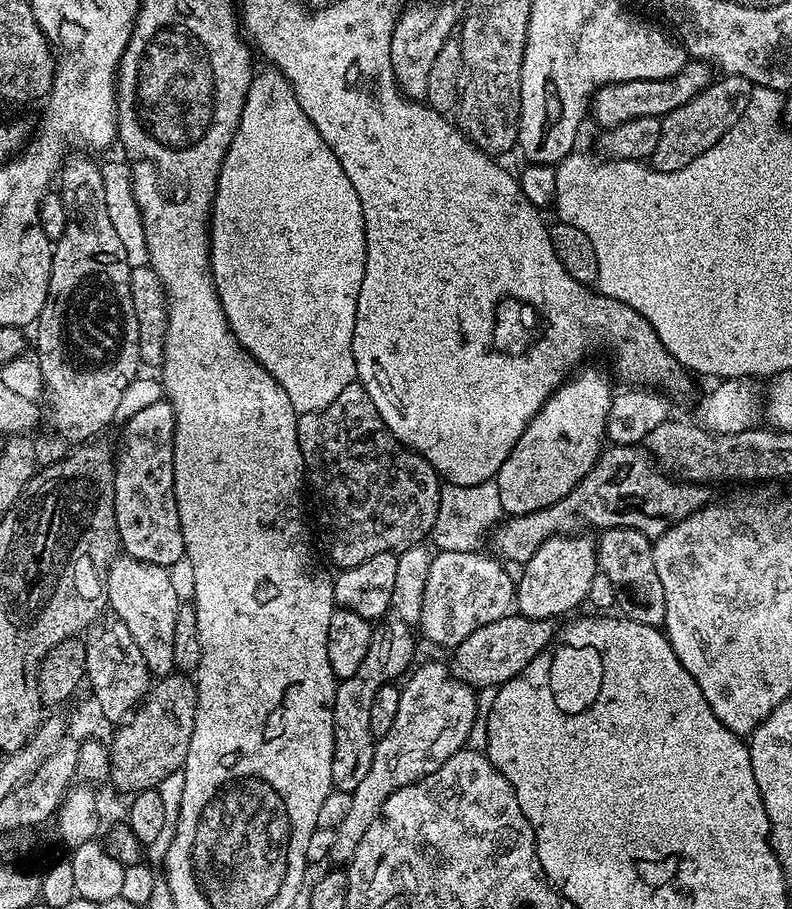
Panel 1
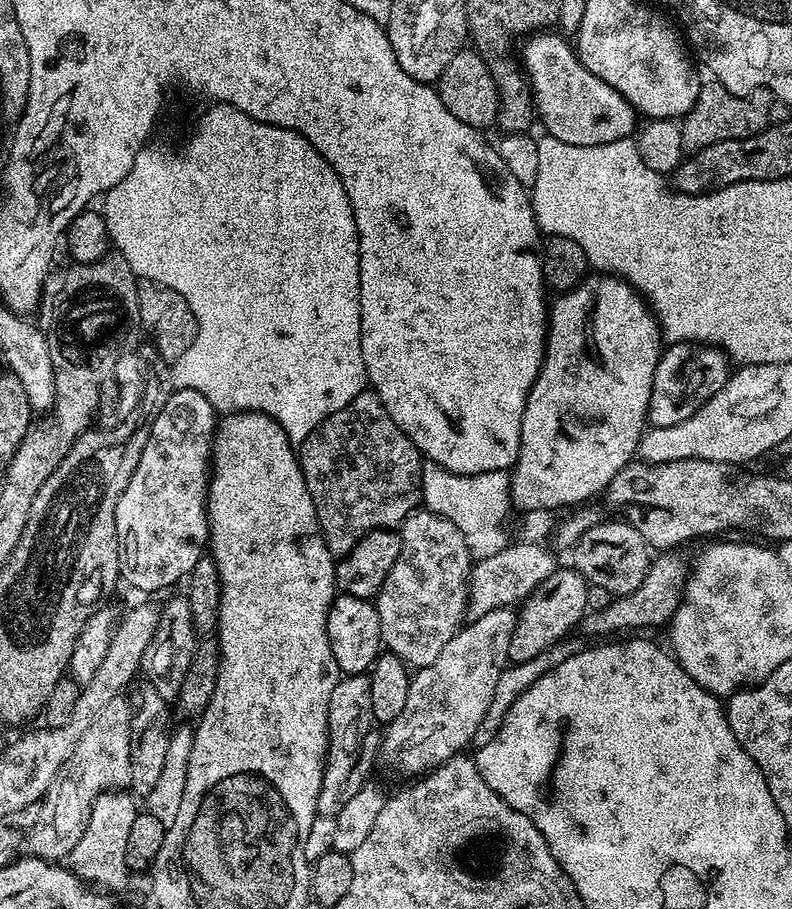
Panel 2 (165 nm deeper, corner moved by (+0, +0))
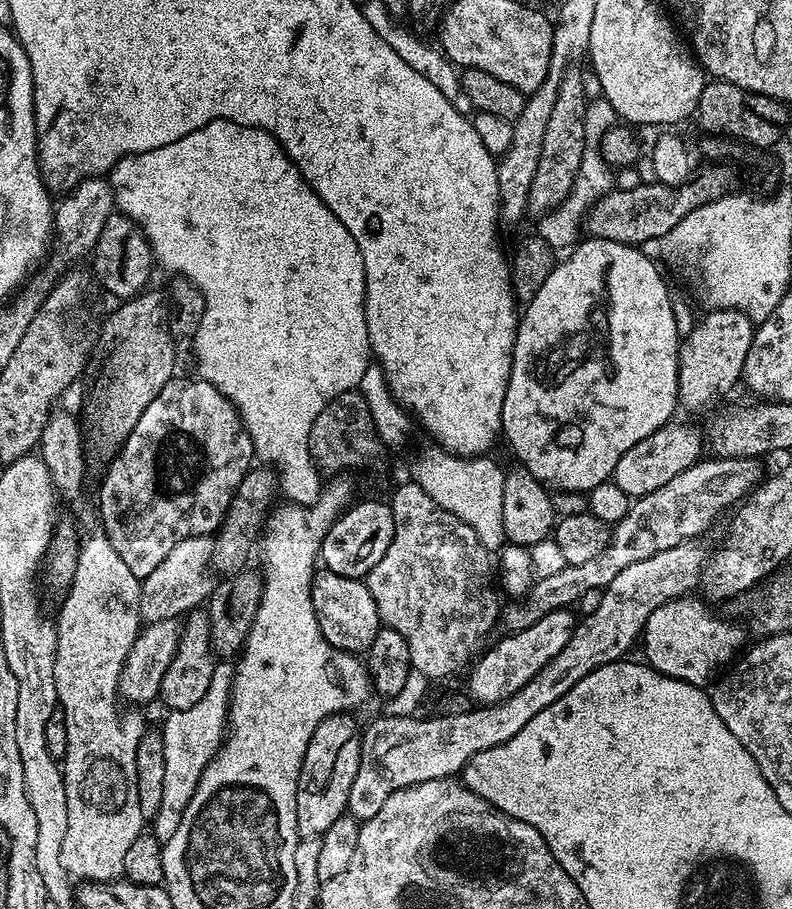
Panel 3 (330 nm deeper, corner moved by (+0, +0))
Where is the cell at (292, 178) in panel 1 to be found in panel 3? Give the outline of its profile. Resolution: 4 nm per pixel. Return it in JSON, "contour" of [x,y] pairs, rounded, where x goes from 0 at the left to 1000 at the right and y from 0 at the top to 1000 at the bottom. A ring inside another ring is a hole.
{"contour":[[[266,132],[260,139],[235,147],[235,152],[225,152],[225,156],[199,161],[199,165],[177,167],[172,172],[157,172],[139,187],[139,201],[145,228],[153,237],[160,238],[187,264],[196,289],[213,295],[222,304],[242,308],[245,315],[255,319],[258,344],[245,371],[251,417],[270,425],[298,448],[303,464],[318,484],[322,505],[346,516],[357,549],[365,554],[379,556],[383,559],[403,556],[407,550],[407,520],[389,497],[391,469],[396,469],[396,460],[407,455],[409,448],[422,437],[453,428],[457,411],[462,411],[467,399],[460,344],[462,301],[452,266],[447,266],[442,253],[437,253],[437,249],[432,249],[432,244],[427,244],[424,237],[402,218],[399,210],[389,204],[389,199],[374,186],[372,180],[360,172],[354,157],[338,145],[332,145],[328,141],[306,139],[301,134]]]}

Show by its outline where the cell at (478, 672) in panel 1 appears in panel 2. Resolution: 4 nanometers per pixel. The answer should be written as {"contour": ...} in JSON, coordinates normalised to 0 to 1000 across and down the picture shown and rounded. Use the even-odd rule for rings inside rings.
{"contour":[[[838,605],[833,612],[822,617],[816,636],[811,636],[811,645],[789,656],[769,659],[769,664],[759,669],[749,668],[732,683],[731,694],[737,694],[742,700],[758,700],[753,702],[773,702],[777,695],[783,697],[798,697],[802,691],[828,691],[842,688],[848,678],[856,671],[859,661],[864,659],[864,639],[871,628],[870,617],[859,613],[854,605]]]}

